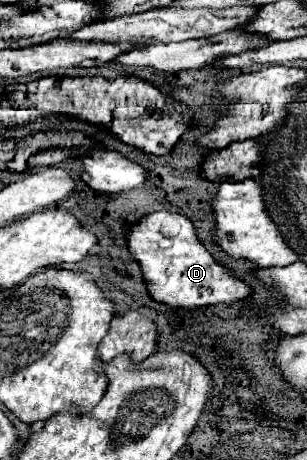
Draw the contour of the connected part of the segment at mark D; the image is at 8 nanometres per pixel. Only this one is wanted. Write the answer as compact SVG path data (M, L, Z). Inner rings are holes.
M153 212L139 218L125 234L127 250L141 266L147 294L171 308L197 308L205 304L237 302L247 298L249 288L233 276L231 270L219 266L207 248L195 238L195 228L189 218L173 212Z

